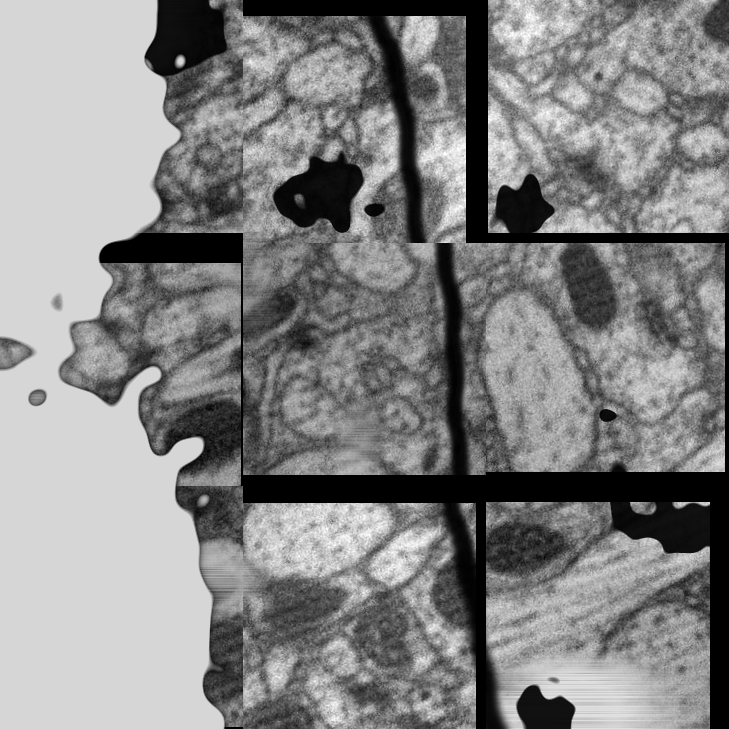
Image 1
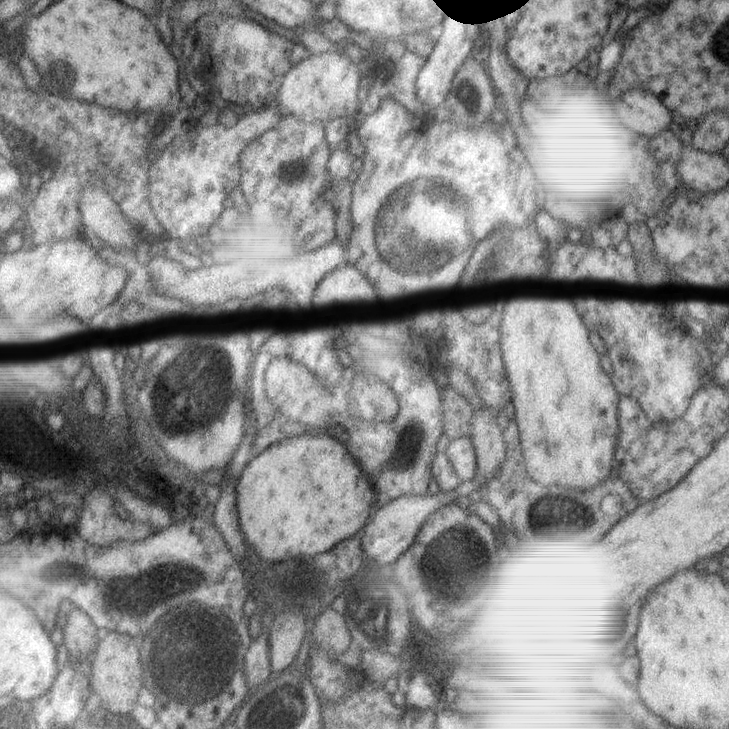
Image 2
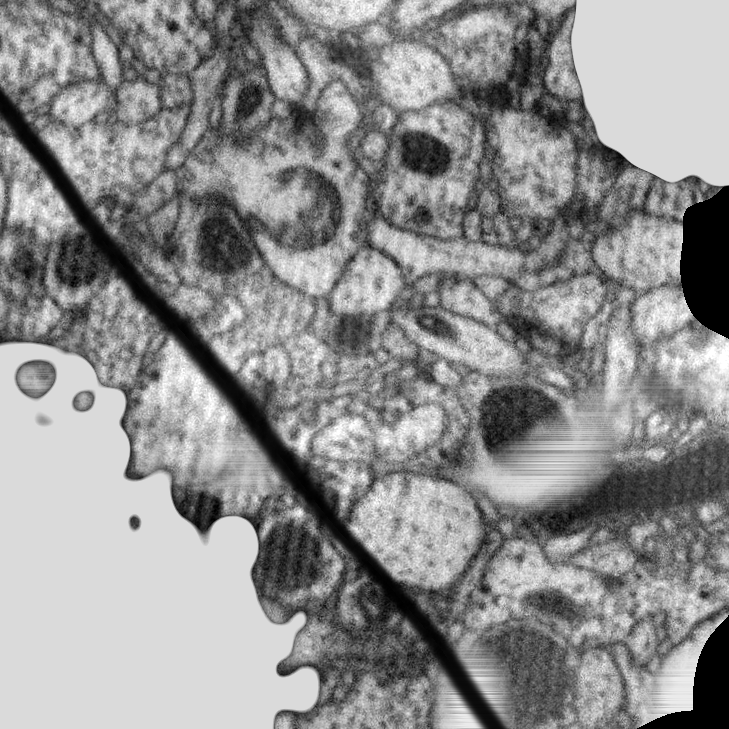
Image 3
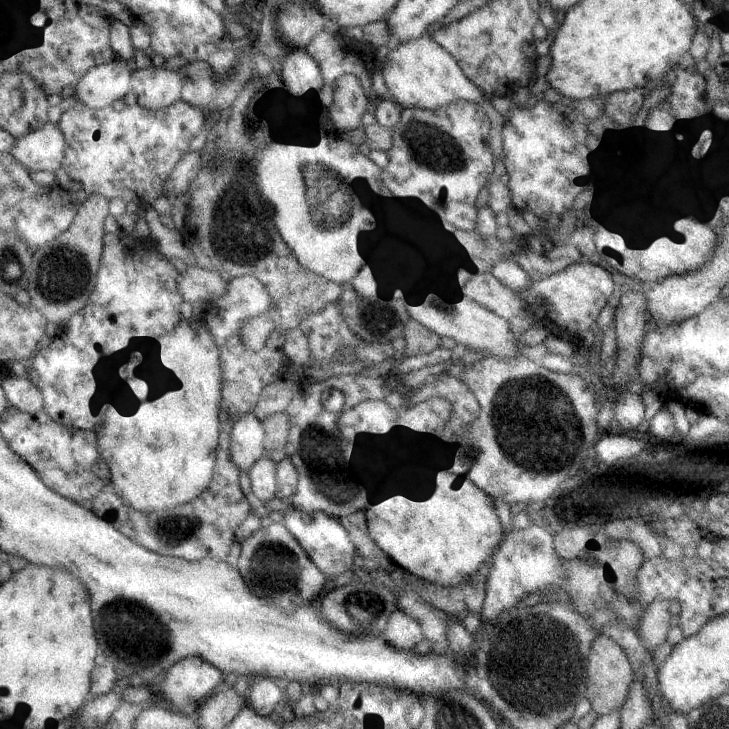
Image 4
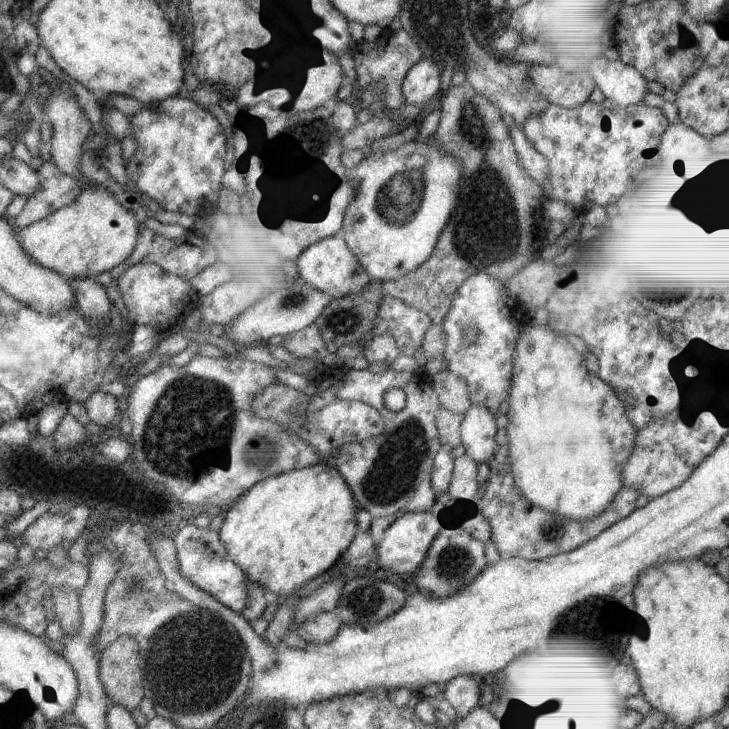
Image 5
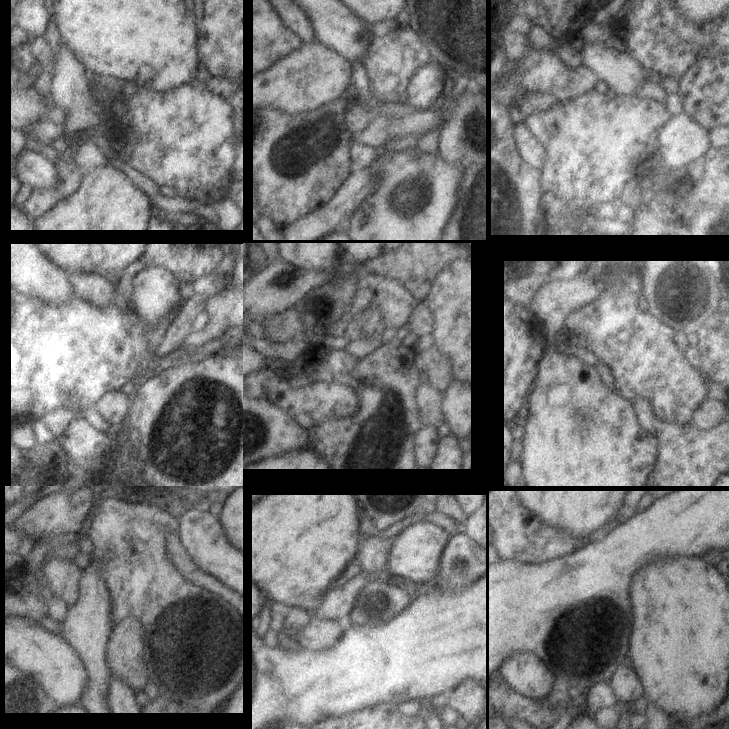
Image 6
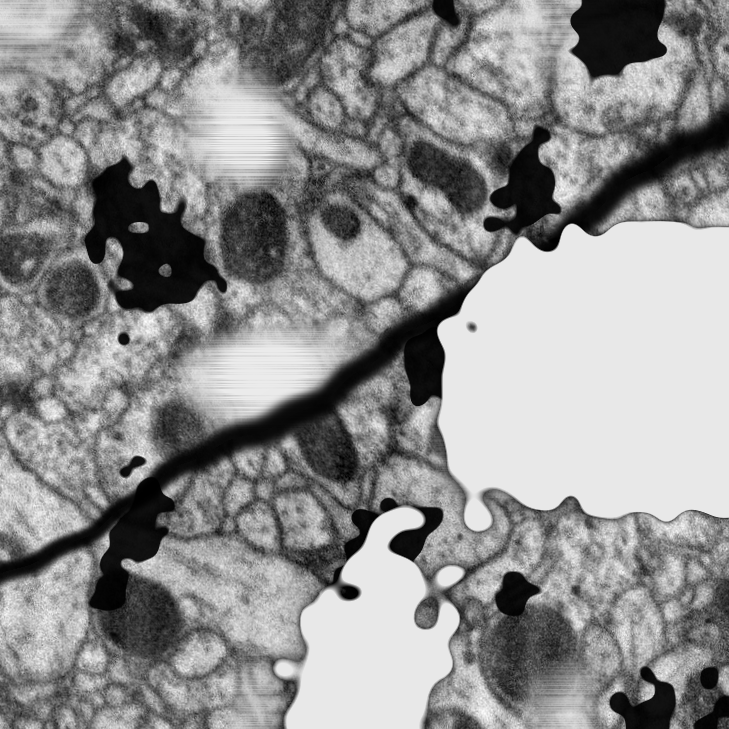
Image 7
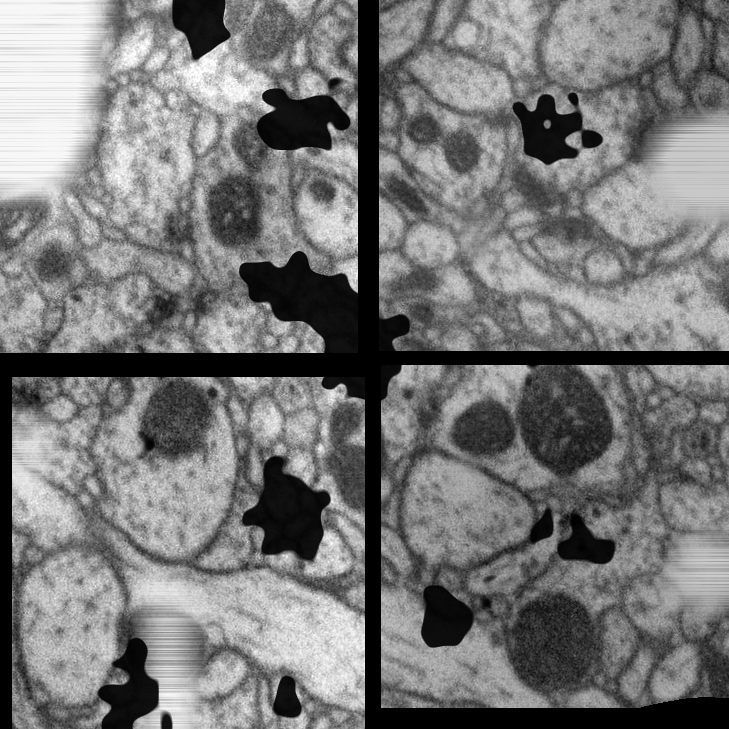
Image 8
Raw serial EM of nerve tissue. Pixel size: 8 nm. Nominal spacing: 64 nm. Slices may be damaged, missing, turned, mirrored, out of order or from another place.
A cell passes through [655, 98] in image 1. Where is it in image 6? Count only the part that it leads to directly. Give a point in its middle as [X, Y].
[623, 74]

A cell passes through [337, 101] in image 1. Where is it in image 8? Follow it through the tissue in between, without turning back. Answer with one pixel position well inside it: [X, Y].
[465, 85]

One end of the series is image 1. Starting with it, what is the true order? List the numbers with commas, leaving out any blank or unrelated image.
1, 2, 3, 4, 5, 6, 7, 8

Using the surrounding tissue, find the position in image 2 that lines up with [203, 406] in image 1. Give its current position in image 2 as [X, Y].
[192, 356]

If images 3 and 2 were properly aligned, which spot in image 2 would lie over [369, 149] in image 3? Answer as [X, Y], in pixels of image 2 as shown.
[350, 165]

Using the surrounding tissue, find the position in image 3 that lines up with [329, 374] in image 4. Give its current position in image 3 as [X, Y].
[309, 390]

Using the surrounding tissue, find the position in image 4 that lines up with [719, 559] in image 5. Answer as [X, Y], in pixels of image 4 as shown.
[9, 559]

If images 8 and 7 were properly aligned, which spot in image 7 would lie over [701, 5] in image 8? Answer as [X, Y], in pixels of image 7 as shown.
[707, 51]

